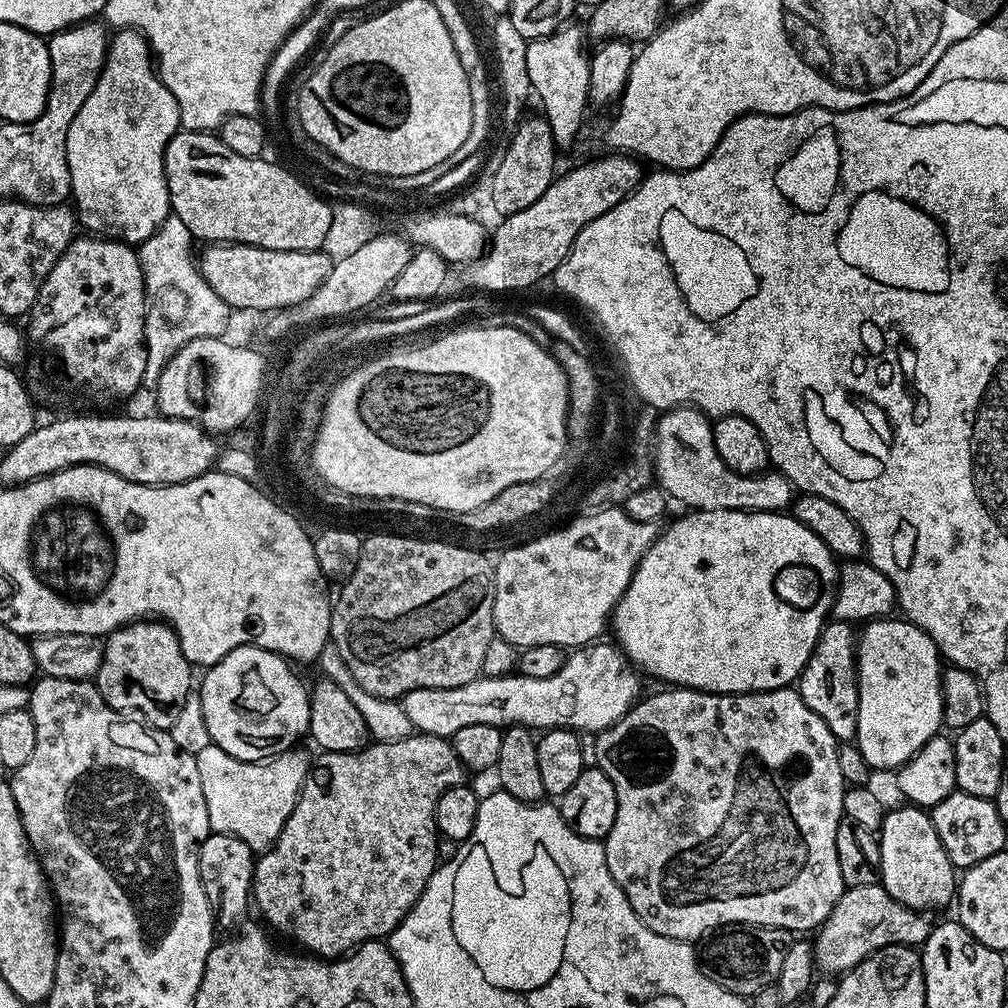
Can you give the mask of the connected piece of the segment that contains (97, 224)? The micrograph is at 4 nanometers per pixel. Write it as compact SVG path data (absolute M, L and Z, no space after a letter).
M121 28L115 35L108 41L108 52L96 85L66 134L66 162L70 166L71 199L76 200L79 223L83 227L85 224L89 233L103 234L139 246L160 229L170 214L164 151L170 138L181 131L180 111L174 94L170 94L160 80L144 33L134 28Z

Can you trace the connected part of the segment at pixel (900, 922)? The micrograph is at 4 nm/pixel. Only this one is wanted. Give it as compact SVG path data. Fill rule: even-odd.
M883 884L848 888L834 906L834 910L815 933L814 953L816 968L824 974L843 974L858 962L862 962L871 952L882 950L891 944L923 945L929 934L929 917L923 912L915 912L902 902L890 898Z

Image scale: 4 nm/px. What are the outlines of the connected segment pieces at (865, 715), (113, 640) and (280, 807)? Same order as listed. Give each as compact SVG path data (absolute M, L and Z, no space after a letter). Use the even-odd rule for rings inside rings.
M907 618L869 620L859 629L856 642L856 679L860 686L858 702L858 730L854 741L869 769L892 768L899 770L906 761L932 736L941 731L944 722L942 698L942 657L930 634Z
M145 618L108 633L102 666L96 671L94 683L115 712L139 714L151 727L168 730L179 718L188 691L193 691L192 672L193 665L182 654L176 631L159 619Z
M205 743L201 752L195 753L198 762L198 778L202 778L202 794L206 797L206 814L210 814L212 832L221 832L233 840L246 842L253 853L267 852L273 842L282 834L282 826L286 826L286 818L294 810L298 802L298 794L306 782L306 774L310 767L310 756L303 752L303 747L288 748L282 754L270 760L239 760L217 744Z

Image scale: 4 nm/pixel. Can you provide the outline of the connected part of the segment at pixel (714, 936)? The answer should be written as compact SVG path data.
M726 924L723 928L715 929L699 945L700 968L710 979L718 982L718 986L739 996L751 998L755 992L762 990L762 986L775 984L789 943L789 933L782 928L767 928L757 924Z

